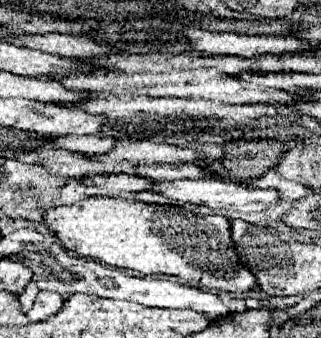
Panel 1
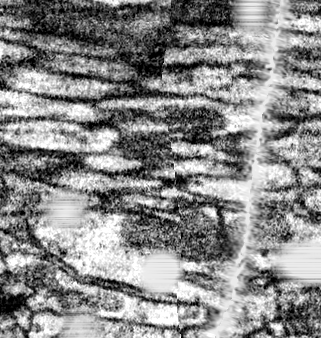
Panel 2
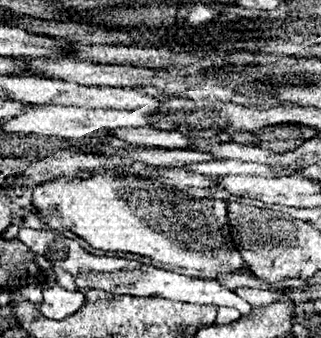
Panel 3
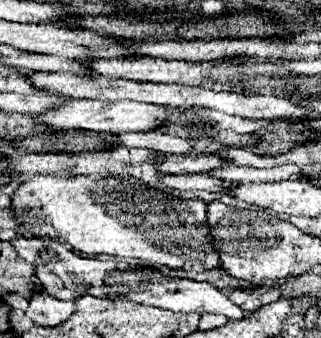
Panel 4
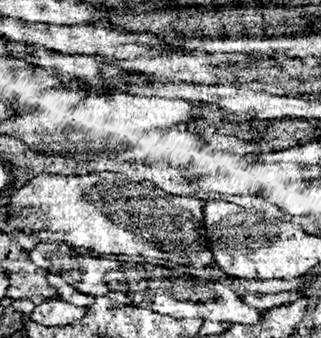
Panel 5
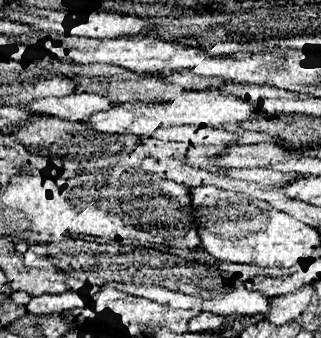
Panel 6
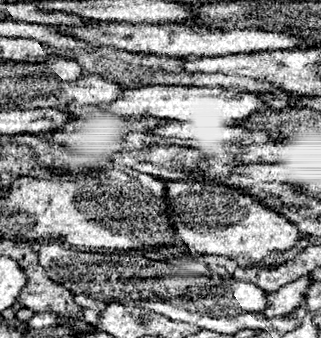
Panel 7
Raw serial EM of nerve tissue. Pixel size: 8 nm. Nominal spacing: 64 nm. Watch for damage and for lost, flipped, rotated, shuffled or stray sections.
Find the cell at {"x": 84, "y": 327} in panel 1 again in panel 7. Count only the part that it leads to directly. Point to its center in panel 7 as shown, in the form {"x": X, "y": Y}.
{"x": 128, "y": 324}

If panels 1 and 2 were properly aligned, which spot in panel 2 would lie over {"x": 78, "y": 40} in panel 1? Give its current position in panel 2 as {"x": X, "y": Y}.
{"x": 76, "y": 60}

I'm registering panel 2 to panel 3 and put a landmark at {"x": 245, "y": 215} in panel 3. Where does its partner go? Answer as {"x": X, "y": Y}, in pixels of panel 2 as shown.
{"x": 234, "y": 216}

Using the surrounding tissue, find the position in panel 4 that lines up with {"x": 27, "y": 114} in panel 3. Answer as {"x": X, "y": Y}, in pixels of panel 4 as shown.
{"x": 39, "y": 108}

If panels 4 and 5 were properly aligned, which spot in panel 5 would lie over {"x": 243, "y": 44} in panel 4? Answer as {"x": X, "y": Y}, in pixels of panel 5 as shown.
{"x": 237, "y": 40}

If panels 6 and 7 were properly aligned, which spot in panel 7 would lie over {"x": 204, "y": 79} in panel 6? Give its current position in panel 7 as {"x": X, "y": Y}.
{"x": 191, "y": 77}

